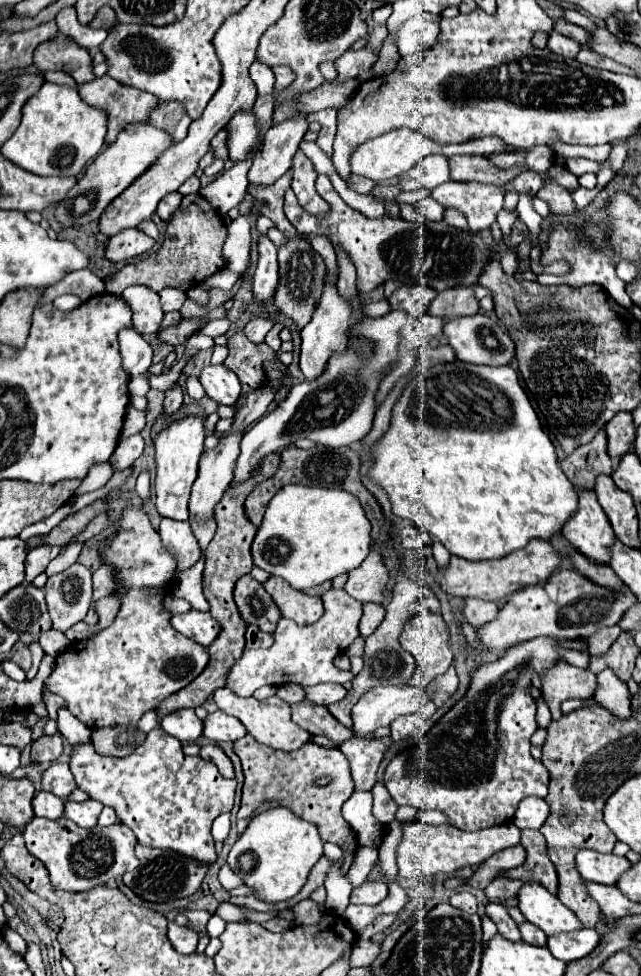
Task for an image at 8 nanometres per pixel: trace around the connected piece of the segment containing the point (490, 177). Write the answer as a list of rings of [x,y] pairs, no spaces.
[[[454,155],[450,157],[450,179],[452,181],[480,181],[480,183],[494,183],[504,185],[522,173],[524,167],[516,167],[510,171],[494,167],[486,157],[480,155]]]

